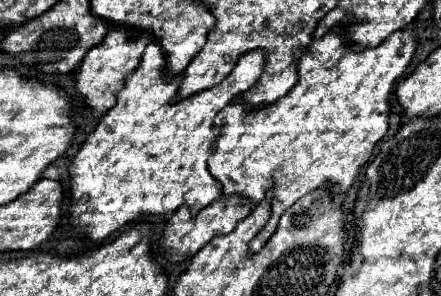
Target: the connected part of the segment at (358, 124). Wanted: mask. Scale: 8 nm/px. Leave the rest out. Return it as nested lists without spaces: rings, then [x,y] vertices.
[[[333,28],[327,36],[309,44],[309,48],[305,50],[305,54],[297,64],[299,80],[287,92],[287,96],[247,114],[243,110],[243,104],[235,100],[215,116],[215,126],[219,128],[219,134],[211,146],[213,154],[209,156],[207,164],[215,180],[221,182],[223,198],[239,194],[247,198],[251,204],[259,204],[265,200],[269,190],[273,192],[269,222],[251,240],[249,244],[251,254],[259,252],[265,246],[265,242],[277,230],[281,214],[305,194],[325,186],[329,186],[331,194],[343,194],[351,188],[351,184],[359,174],[359,168],[369,162],[375,144],[387,134],[389,110],[391,110],[389,94],[393,92],[395,82],[401,78],[407,64],[411,62],[415,46],[417,42],[413,40],[413,32],[401,30],[391,34],[377,48],[365,48],[353,52],[343,42],[343,34],[339,32],[339,28]]]

